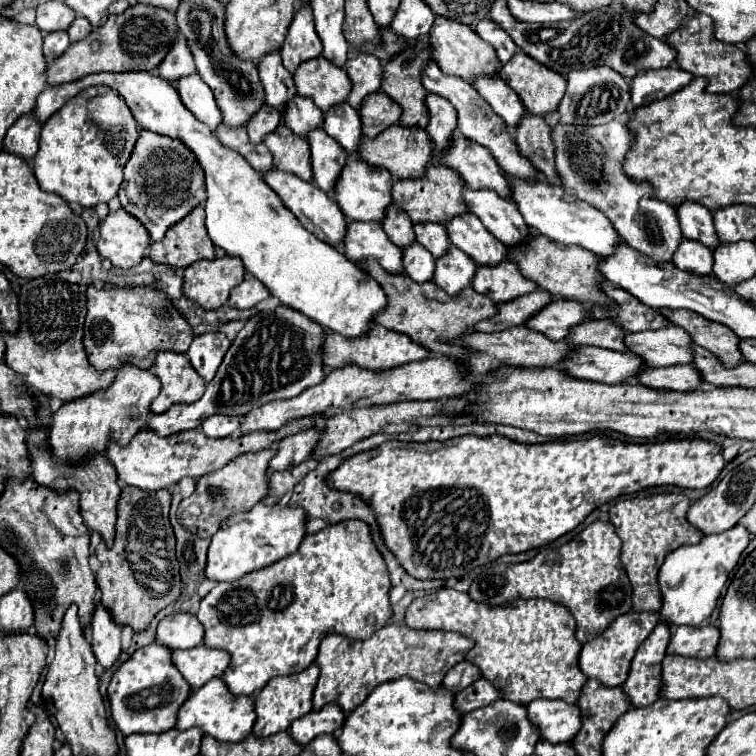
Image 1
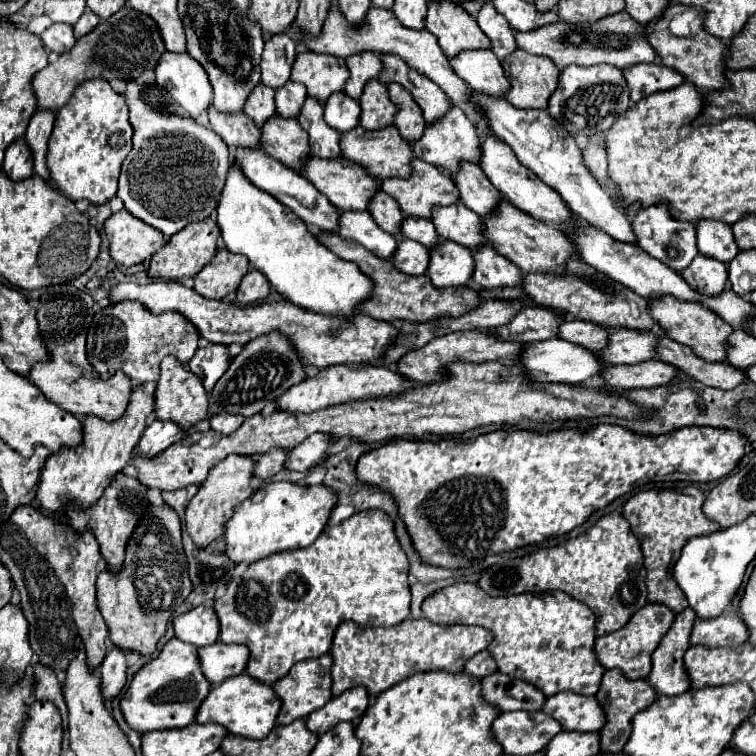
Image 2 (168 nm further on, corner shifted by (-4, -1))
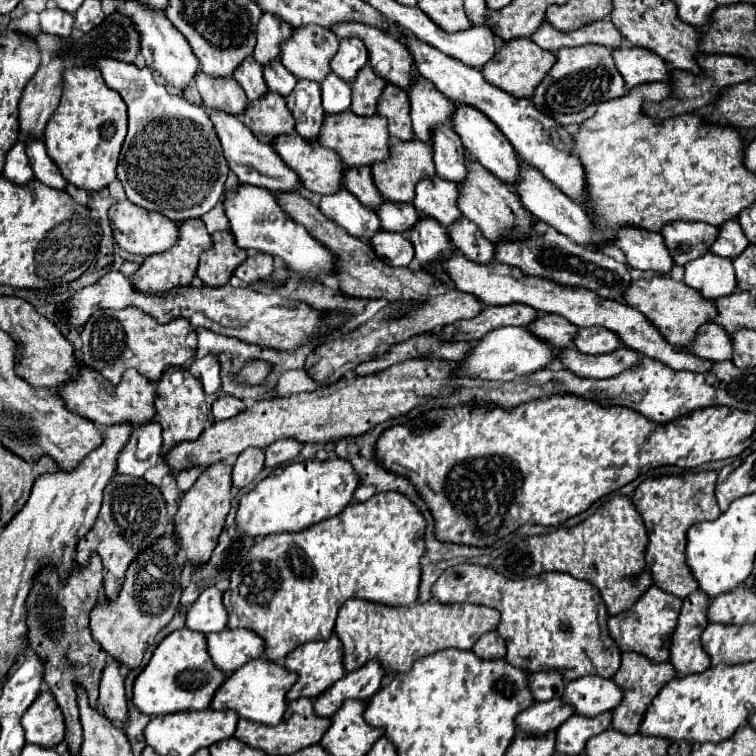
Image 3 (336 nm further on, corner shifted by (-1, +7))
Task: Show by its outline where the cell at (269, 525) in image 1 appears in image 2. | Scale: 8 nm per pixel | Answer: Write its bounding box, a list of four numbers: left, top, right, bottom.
[224,482,336,564]

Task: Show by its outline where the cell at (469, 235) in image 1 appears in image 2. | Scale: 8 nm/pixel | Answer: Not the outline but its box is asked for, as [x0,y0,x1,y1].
[432,204,486,250]

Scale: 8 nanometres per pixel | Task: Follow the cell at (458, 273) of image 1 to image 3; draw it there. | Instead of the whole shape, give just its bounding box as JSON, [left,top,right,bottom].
[409,216,451,266]

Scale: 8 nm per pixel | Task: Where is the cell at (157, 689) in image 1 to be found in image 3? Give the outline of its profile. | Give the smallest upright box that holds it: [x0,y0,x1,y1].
[133,628,227,716]

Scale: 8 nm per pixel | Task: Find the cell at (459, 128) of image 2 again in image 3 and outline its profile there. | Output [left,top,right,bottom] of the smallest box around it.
[407,76,453,142]

